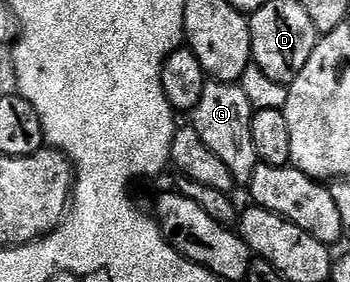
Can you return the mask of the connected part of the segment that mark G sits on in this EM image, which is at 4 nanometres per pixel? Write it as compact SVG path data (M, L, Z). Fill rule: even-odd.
M206 83L203 98L199 98L199 106L191 114L191 127L197 131L199 138L217 157L231 170L234 181L238 185L248 185L251 174L258 166L255 154L255 142L251 139L251 122L254 109L241 89L240 83L222 84Z

